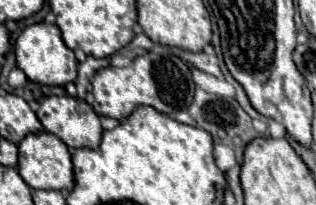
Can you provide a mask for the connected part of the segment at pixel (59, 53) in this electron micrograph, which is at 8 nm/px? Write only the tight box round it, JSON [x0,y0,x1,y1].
[16,24,78,86]

